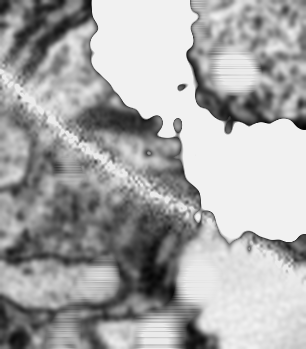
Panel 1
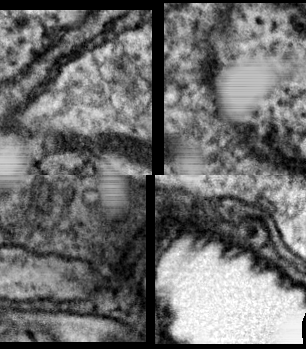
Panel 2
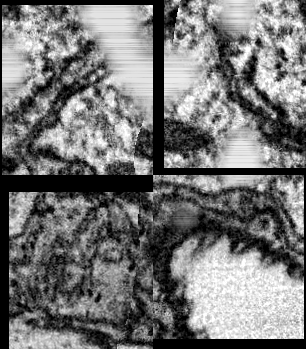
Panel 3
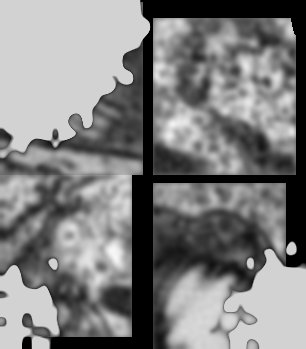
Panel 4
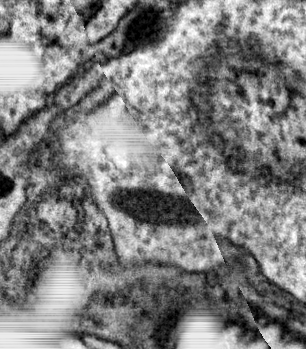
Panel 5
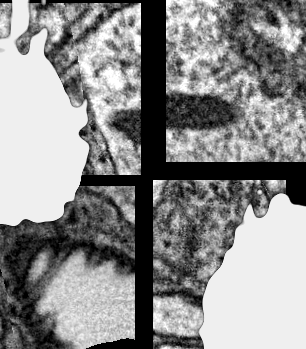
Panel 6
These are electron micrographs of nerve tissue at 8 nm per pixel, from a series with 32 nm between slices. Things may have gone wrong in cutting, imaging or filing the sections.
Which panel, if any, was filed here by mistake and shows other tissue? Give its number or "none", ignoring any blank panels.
none

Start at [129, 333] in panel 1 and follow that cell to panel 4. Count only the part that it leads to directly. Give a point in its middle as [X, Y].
[107, 174]

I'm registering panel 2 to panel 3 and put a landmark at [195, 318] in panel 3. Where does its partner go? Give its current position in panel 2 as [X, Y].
[181, 325]

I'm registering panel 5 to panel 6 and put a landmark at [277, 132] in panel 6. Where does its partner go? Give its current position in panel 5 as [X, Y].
[237, 208]

